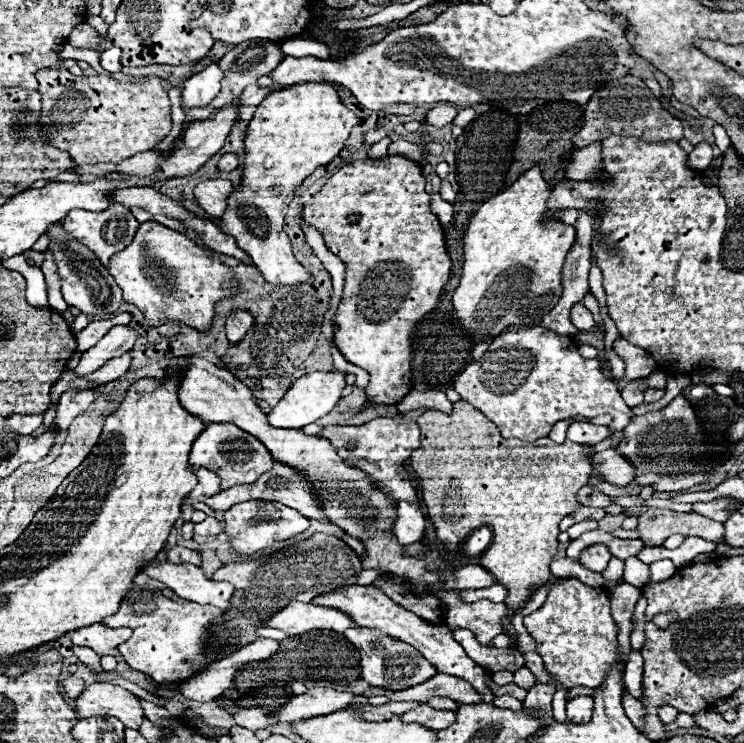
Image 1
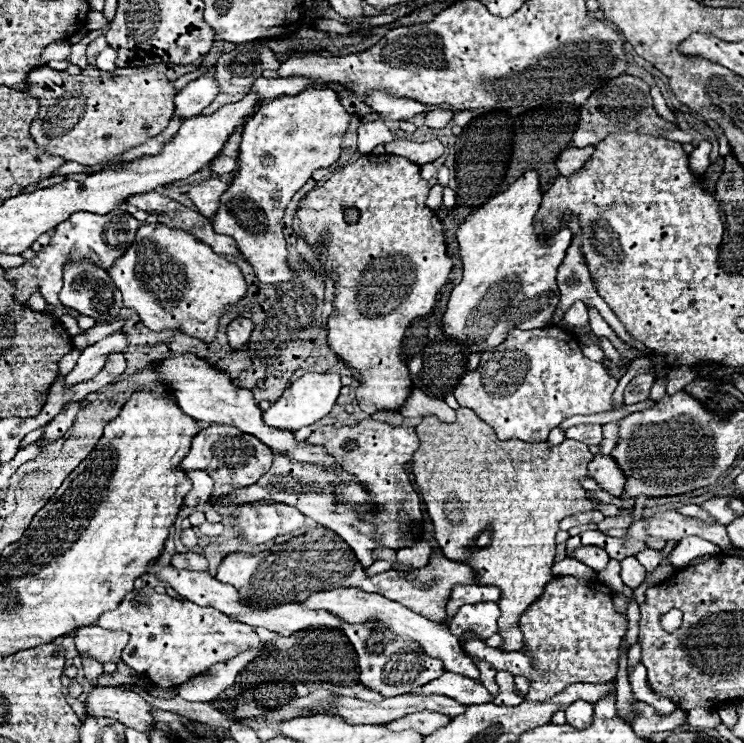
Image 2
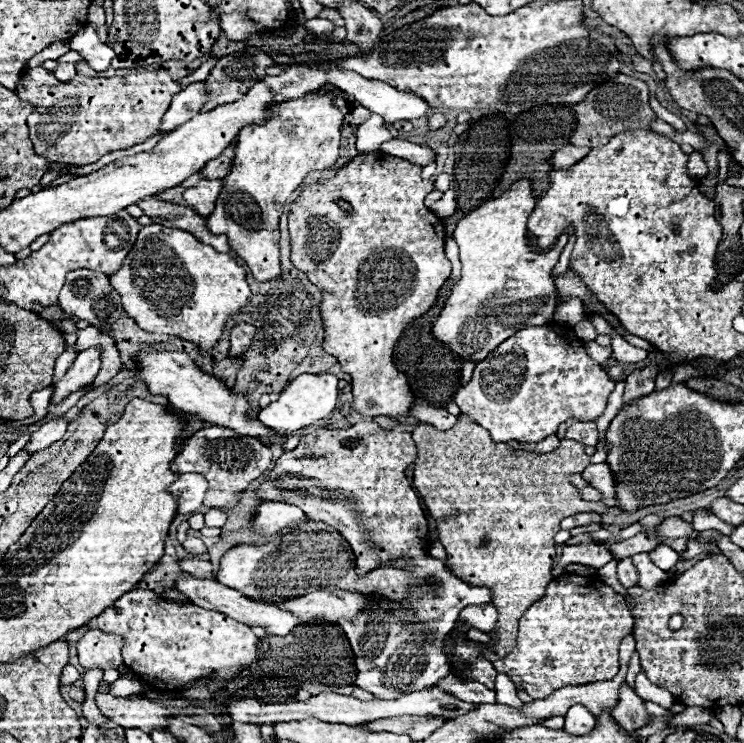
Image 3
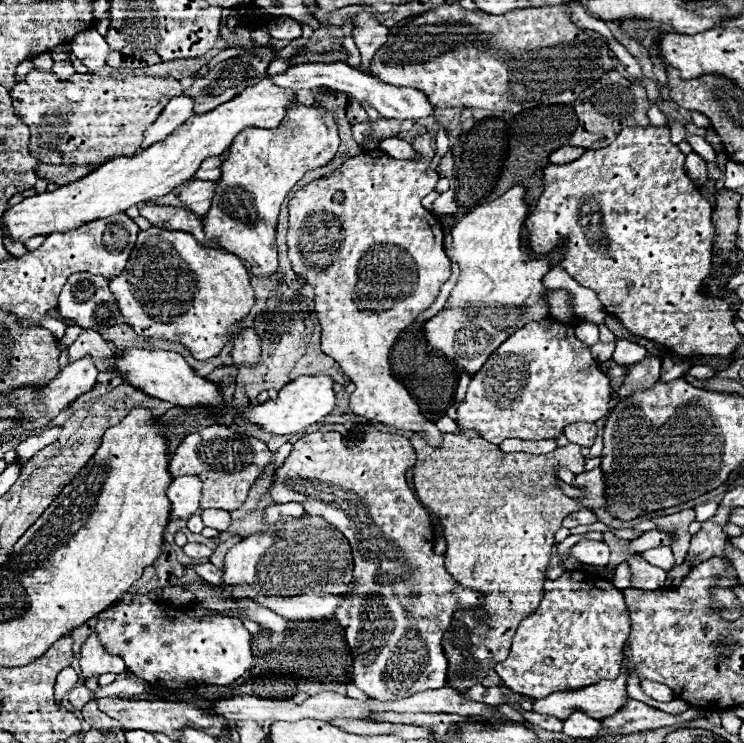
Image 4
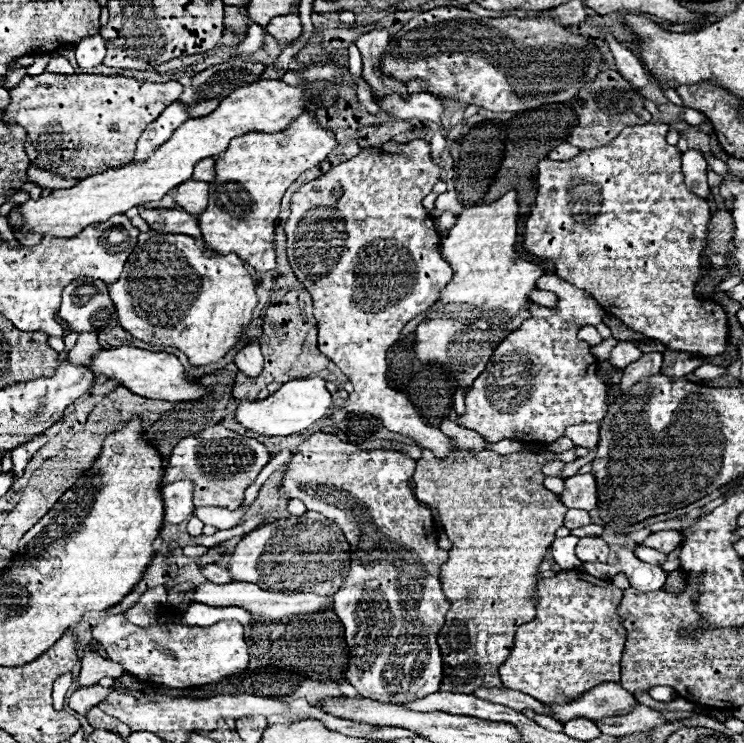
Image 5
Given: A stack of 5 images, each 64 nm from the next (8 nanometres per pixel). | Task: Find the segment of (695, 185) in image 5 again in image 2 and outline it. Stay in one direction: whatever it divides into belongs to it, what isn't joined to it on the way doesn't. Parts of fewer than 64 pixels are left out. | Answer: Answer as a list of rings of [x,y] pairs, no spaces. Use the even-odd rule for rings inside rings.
[[[702,140],[698,142],[698,146],[694,148],[694,152],[690,154],[690,170],[696,172],[696,174],[702,174],[706,172],[706,168],[710,166],[710,150],[712,150],[712,144]]]

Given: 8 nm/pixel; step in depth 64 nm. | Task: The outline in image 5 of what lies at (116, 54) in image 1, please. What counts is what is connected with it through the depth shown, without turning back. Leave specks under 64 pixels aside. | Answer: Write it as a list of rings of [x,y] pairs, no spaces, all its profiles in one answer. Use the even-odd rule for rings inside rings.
[[[96,34],[94,38],[82,38],[82,42],[74,46],[74,50],[76,50],[76,60],[82,68],[100,66],[102,58],[106,56],[106,46],[100,34]]]

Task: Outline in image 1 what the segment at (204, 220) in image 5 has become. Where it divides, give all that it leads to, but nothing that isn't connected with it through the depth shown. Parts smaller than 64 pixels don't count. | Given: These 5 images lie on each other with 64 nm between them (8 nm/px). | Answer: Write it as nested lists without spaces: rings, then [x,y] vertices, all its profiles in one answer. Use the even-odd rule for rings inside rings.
[[[302,82],[274,90],[256,108],[246,136],[242,186],[228,198],[228,210],[220,216],[218,226],[236,238],[238,246],[252,258],[252,264],[262,272],[266,282],[282,286],[314,282],[314,274],[294,258],[292,242],[282,230],[282,220],[296,186],[318,166],[326,166],[338,156],[358,122],[356,112],[342,104],[330,82]]]

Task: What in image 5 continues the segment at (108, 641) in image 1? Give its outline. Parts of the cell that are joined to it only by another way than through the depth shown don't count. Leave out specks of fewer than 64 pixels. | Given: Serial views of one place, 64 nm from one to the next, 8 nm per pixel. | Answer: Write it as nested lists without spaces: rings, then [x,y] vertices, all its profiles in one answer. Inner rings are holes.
[[[90,648],[82,656],[82,670],[78,674],[78,684],[82,688],[84,686],[94,686],[104,676],[118,678],[122,674],[124,674],[124,668],[118,662],[114,662],[110,658],[102,658],[94,648]]]

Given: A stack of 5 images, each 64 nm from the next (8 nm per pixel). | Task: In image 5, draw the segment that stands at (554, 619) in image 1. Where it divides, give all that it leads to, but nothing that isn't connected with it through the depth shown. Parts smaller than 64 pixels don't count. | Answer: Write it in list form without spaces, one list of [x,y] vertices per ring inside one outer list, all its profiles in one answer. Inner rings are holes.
[[[562,570],[554,578],[542,578],[536,596],[536,618],[518,628],[514,648],[508,660],[498,668],[504,686],[524,692],[540,702],[570,702],[600,682],[618,682],[622,650],[628,634],[618,616],[622,590],[610,580],[600,580],[580,570]]]

